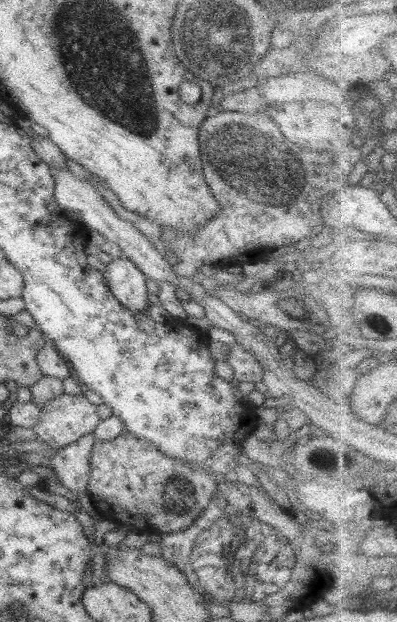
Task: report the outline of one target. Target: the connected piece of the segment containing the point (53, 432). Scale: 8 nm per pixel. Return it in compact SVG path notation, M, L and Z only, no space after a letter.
M60 394L39 408L38 422L34 424L32 430L36 434L35 439L37 441L60 448L78 440L78 438L85 434L92 433L99 423L100 420L97 416L96 406L90 404L83 394Z

